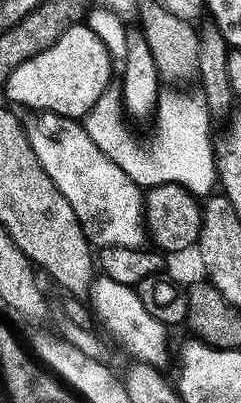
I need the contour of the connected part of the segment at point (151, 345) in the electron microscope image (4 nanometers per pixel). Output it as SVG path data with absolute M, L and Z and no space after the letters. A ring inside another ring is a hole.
M103 275L93 278L88 304L93 316L108 329L109 333L130 353L137 362L150 363L163 368L168 359L167 324L151 317L137 297L135 288L111 281Z

